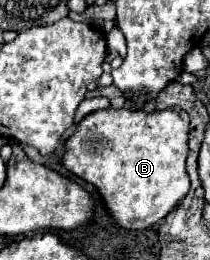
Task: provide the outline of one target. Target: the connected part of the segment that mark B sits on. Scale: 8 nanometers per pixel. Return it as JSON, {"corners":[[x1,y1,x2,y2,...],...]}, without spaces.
{"corners":[[108,108,88,114,70,136,62,164,94,184,110,216,128,230,144,230,162,222,188,194,186,174,190,116,180,108,144,112]]}

